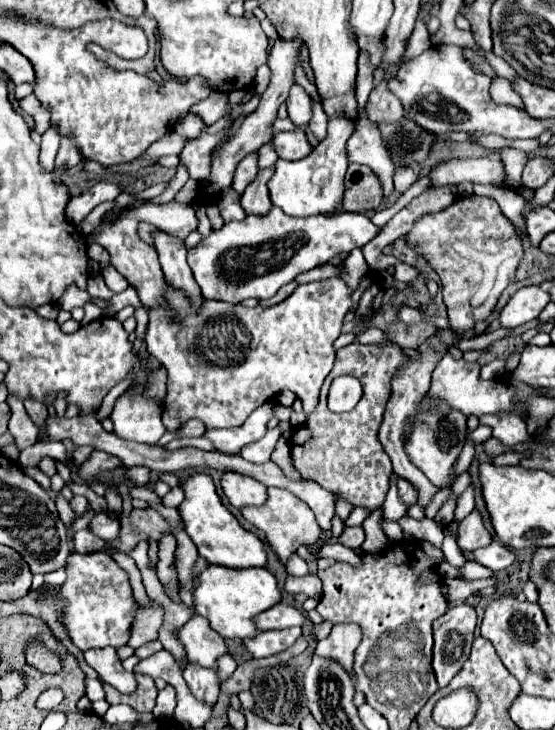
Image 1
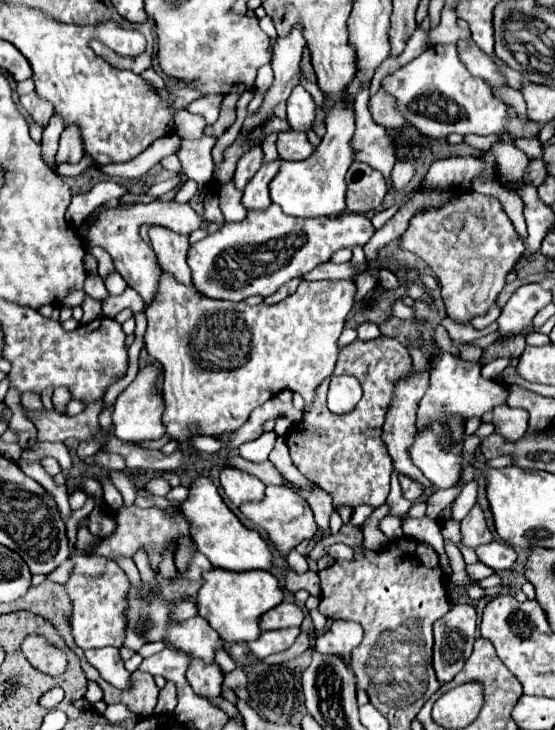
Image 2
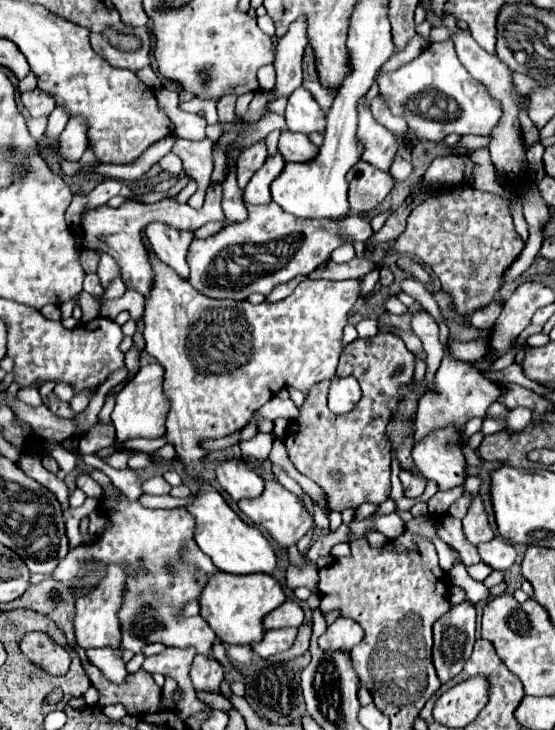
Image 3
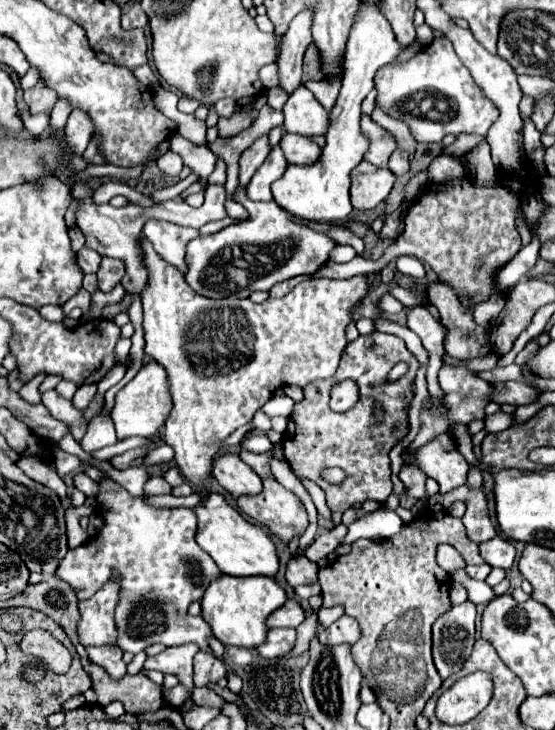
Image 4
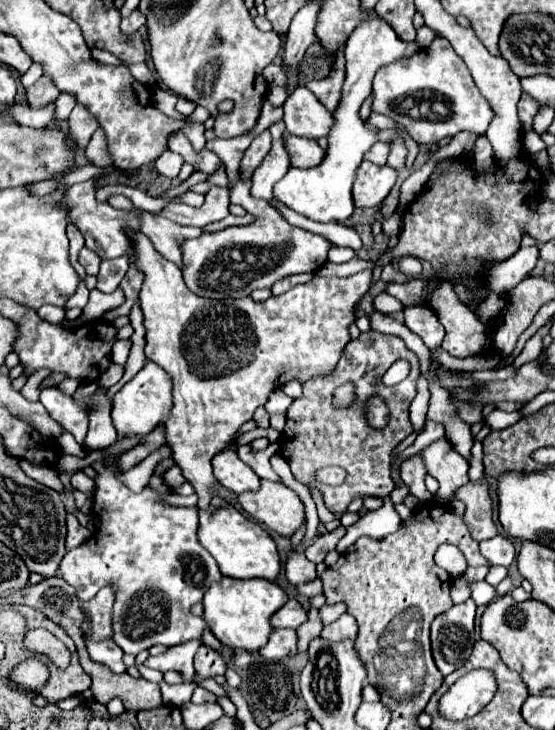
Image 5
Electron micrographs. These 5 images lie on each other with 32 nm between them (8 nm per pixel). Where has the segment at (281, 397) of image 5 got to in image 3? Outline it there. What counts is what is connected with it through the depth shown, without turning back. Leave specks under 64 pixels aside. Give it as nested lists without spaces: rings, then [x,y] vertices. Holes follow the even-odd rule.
[[[272,396],[272,400],[268,400],[268,404],[264,404],[258,412],[256,412],[256,416],[258,414],[262,414],[262,416],[266,416],[266,418],[278,418],[278,416],[296,416],[296,404],[290,400],[290,398],[286,398],[286,400],[282,400],[282,398],[278,398],[278,396]]]

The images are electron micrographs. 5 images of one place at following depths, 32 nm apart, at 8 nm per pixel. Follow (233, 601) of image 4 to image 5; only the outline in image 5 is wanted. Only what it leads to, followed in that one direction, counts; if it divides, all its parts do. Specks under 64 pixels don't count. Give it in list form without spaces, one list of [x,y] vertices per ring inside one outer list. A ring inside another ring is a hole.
[[[222,578],[216,582],[206,594],[204,594],[204,620],[212,634],[222,642],[222,646],[236,648],[236,650],[246,650],[246,652],[256,652],[260,650],[266,642],[270,632],[274,630],[270,624],[270,618],[274,612],[278,612],[284,604],[288,602],[286,592],[268,580],[232,580],[232,578]]]

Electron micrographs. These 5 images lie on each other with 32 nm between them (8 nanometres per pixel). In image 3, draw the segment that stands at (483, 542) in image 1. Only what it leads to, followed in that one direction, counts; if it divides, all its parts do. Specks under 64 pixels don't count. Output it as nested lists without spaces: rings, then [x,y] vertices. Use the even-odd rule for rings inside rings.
[[[476,494],[472,498],[472,504],[470,504],[470,508],[468,508],[468,512],[462,520],[462,526],[466,539],[470,540],[472,544],[488,542],[488,540],[494,538],[494,532],[490,528],[490,522],[488,522],[480,494]]]

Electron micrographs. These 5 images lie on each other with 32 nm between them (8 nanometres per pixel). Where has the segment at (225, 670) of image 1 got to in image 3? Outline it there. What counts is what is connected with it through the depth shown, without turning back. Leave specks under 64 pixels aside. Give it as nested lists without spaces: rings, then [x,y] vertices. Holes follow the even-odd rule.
[[[217,641],[213,648],[212,648],[212,655],[213,657],[218,660],[227,670],[233,668],[231,662],[229,661],[228,657],[226,656],[225,647],[219,641]]]

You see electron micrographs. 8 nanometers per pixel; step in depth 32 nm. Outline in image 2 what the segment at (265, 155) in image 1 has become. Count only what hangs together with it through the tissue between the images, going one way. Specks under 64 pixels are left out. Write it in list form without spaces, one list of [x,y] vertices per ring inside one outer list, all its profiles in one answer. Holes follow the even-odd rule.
[[[273,132],[269,134],[262,143],[262,150],[264,152],[264,158],[262,164],[267,164],[268,162],[276,160],[278,157],[278,152],[276,148],[278,133]]]

